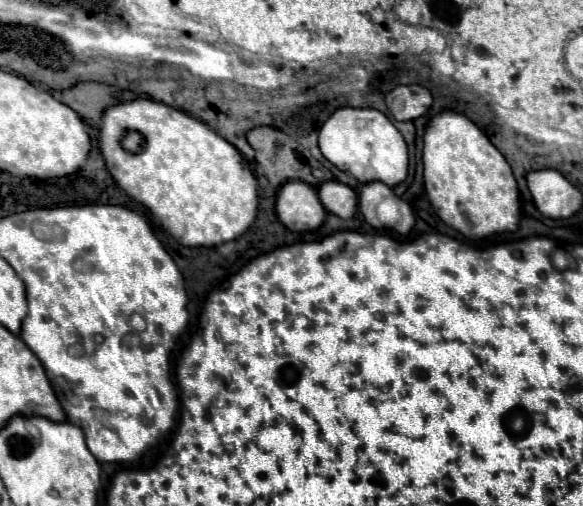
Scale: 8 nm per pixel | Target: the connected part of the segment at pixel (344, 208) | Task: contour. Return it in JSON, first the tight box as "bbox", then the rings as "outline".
{"bbox":[317,181,357,219],"outline":[[[325,181],[317,191],[327,211],[335,213],[341,219],[353,217],[357,209],[357,193],[349,185],[343,185],[339,181]]]}

